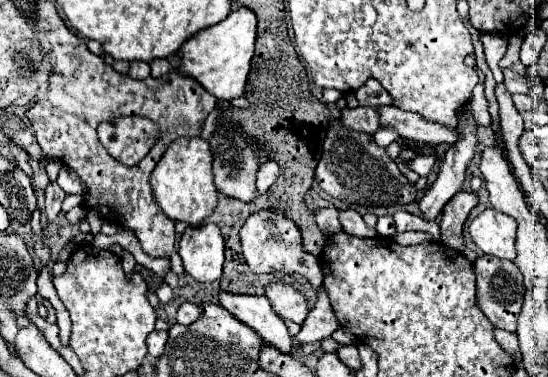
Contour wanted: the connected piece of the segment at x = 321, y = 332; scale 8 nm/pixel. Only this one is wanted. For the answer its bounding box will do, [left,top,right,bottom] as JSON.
[295,286,339,348]

